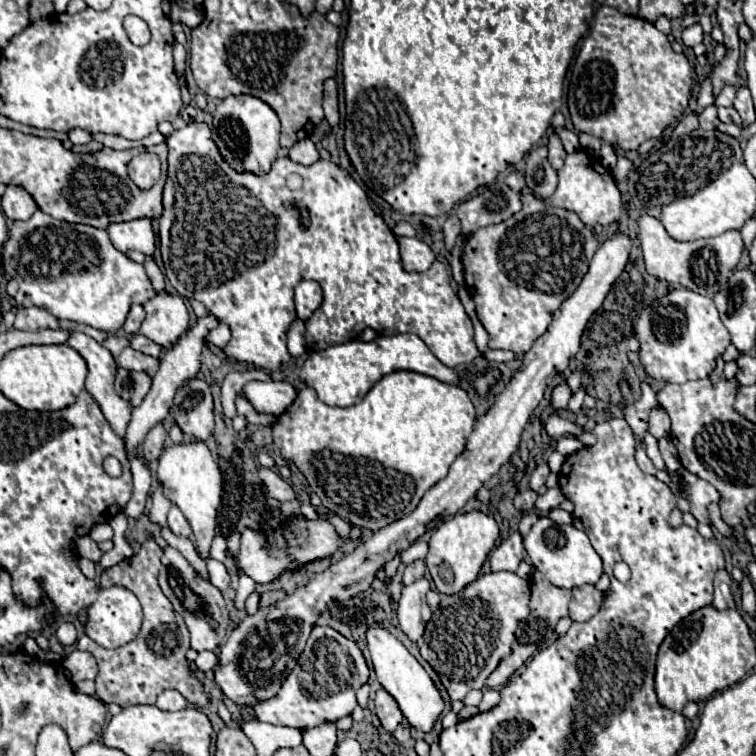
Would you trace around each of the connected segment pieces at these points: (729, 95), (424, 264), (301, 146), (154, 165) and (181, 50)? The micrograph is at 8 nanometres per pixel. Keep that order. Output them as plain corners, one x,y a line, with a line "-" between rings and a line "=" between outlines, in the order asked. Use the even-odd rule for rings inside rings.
727,86
723,88
723,91
719,94
719,97
715,100
715,105
722,105
726,107
732,107
736,89
733,86
=
399,239
399,249
405,271
427,271
435,261
433,251
421,239
=
305,137
289,149
289,159
295,163
301,163
301,165
313,165
315,161
319,161
319,153
317,153
313,141
309,137
=
143,151
139,155
135,155
129,165
127,165
129,177
131,181
139,187
139,189
151,189
157,181
159,181
159,173
161,173
161,163
159,157
155,153
=
175,43
175,45
173,45
173,59
175,59
175,71
177,71
179,75
183,75
183,71
185,71
185,61
187,61
187,51
185,51
185,47
183,47
181,43

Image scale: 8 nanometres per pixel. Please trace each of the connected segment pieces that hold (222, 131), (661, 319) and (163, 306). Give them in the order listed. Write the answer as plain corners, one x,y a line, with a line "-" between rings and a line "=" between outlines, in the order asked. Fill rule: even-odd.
229,95
219,101
213,113
213,139
227,163
237,171
269,171
279,151
279,117
259,97
253,95
=
673,289
645,307
637,319
635,335
641,343
639,357
647,375
673,383
707,377
715,369
715,357
721,355
731,341
713,299
689,289
=
169,291
157,293
145,305
145,321
141,333
161,347
171,347
189,327
189,311
179,295

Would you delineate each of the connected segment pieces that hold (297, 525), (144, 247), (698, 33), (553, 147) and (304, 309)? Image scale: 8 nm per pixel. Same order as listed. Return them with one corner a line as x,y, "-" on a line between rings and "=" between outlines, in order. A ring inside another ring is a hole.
293,515
279,523
273,531
245,529
241,533
241,547
237,553
237,571
251,577
255,583
273,583
283,573
301,571
307,563
327,559
341,547
341,537
335,527
325,519
307,519
305,515
=
135,219
127,223
111,223
107,227
109,239
119,251
141,251
153,255
155,251
155,235
151,227
151,219
=
691,25
691,27
685,27
685,29
683,29
683,33
681,33
681,37
683,37
683,43
685,43
687,47
695,47
697,43
701,43
701,41
703,41
703,31
701,31
701,25
=
551,135
549,141
547,141
547,147
549,147
549,163
551,163
551,167
553,167
555,171
559,171
559,169
563,167
565,157
567,157
567,153
565,153
559,137
557,137
557,135
=
301,281
295,287
295,307
299,319
309,319
323,303
323,289
315,281

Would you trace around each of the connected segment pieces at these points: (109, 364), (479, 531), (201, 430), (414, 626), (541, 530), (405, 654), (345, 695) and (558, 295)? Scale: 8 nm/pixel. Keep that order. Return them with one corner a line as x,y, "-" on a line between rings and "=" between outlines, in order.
71,331
67,345
71,345
75,351
79,351
79,355
87,361
89,375
87,375
87,379
85,379
85,389
87,389
87,391
95,397
95,401
99,403
99,407
101,407
101,411
103,411
105,419
109,421
111,429
113,429
113,431
115,431
121,439
125,439
127,425
129,425
129,421
131,421
133,405
131,405
127,399
123,399
123,397
115,391
117,363
115,363
115,359
113,359
113,355
111,355
111,353
109,353
109,351
107,351
101,343
97,343
95,339
91,339
91,337
87,337
87,335
79,333
79,331
=
481,511
449,517
435,531
431,531
429,553
425,557
425,563
437,591
443,595
455,595
461,589
465,589
469,583
473,583
479,577
481,567
489,551
493,549
497,537
499,537
499,527
495,519
=
203,379
187,381
175,395
173,421
197,441
205,441
213,433
213,397
=
423,577
423,579
417,579
413,585
403,587
403,593
399,599
399,609
397,609
399,625
411,641
417,641
423,637
425,625
431,619
431,609
425,603
427,591
429,591
429,581
=
539,517
539,521
531,527
529,535
523,539
527,555
531,563
555,585
573,589
585,583
595,585
603,573
601,557
591,547
585,531
577,529
575,525
555,525
549,517
=
371,627
367,631
367,647
371,653
377,679
383,685
383,689
397,701
401,713
405,715
411,727
415,727
417,731
429,733
437,723
437,719
441,717
445,703
443,703
441,691
435,687
433,679
427,675
423,665
405,649
401,641
397,641
391,633
387,633
381,627
=
317,625
311,631
311,637
305,647
305,669
299,661
297,667
283,681
279,693
271,699
257,701
253,705
253,711
259,721
307,731
321,723
337,721
345,715
351,715
351,711
357,705
353,687
361,687
363,683
367,683
367,679
369,667
355,641
345,639
331,627
=
531,191
521,193
521,201
523,209
519,213
503,223
467,235
463,243
465,285
477,305
477,315
489,333
489,349
505,349
513,353
527,353
537,337
547,331
551,315
579,287
595,251
599,249
593,231
573,211
555,207

